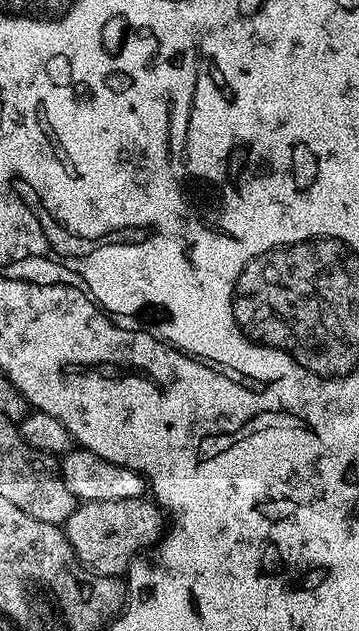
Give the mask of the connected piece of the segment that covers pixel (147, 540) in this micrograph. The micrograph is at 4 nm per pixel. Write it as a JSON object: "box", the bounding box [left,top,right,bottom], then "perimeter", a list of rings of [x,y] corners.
{"box":[62,497,166,577],"perimeter":[[[144,497],[110,499],[110,503],[85,501],[77,504],[62,528],[81,565],[99,577],[120,577],[136,554],[159,542],[166,529],[166,517],[153,500]]]}

